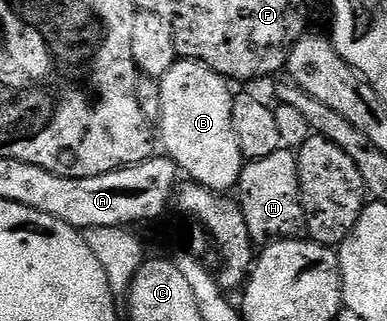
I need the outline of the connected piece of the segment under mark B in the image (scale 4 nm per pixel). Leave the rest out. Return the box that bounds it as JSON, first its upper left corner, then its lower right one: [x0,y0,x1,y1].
[156,59,244,194]

